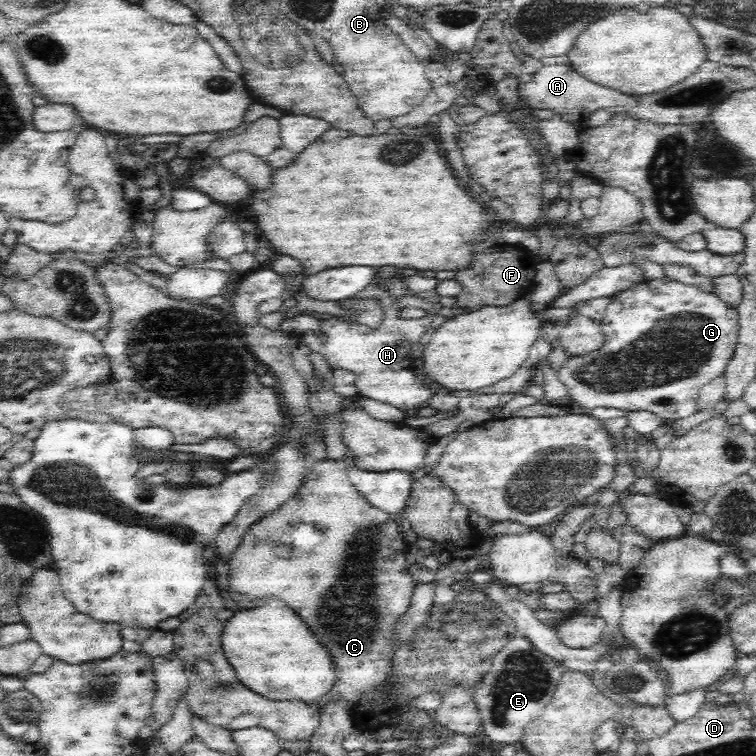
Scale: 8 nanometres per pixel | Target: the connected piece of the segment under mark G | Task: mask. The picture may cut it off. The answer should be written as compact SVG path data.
M649 279L631 286L628 290L619 292L617 297L608 303L608 306L605 308L604 318L601 320L601 329L605 341L598 350L589 352L587 355L568 357L567 362L557 371L558 378L568 391L567 396L572 397L574 402L587 409L600 408L608 411L610 408L615 408L616 410L628 411L628 413L646 411L656 414L666 423L670 423L696 414L700 390L706 384L712 382L714 378L724 374L725 368L736 350L738 315L737 310L720 300L719 296L705 292L697 285L684 284L673 279Z

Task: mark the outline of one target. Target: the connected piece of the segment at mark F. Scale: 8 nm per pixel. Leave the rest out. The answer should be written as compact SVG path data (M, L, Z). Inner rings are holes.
M502 246L489 253L477 255L471 265L455 271L454 279L460 282L462 290L458 296L455 296L456 301L451 307L453 314L468 314L468 311L478 310L483 306L508 306L518 299L526 297L535 285L536 267L537 261L533 258L531 252L520 246Z

